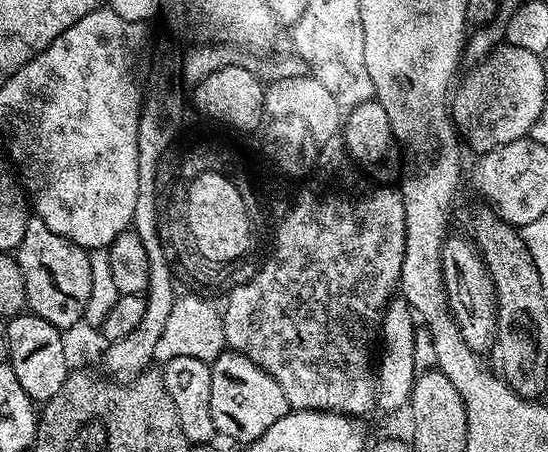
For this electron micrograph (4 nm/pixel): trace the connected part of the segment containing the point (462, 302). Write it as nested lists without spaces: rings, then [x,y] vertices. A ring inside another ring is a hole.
[[[450,237],[441,250],[441,268],[449,294],[449,308],[457,318],[467,345],[473,351],[485,353],[488,347],[490,350],[494,346],[497,329],[497,294],[485,260],[470,240],[468,243],[465,239]]]

